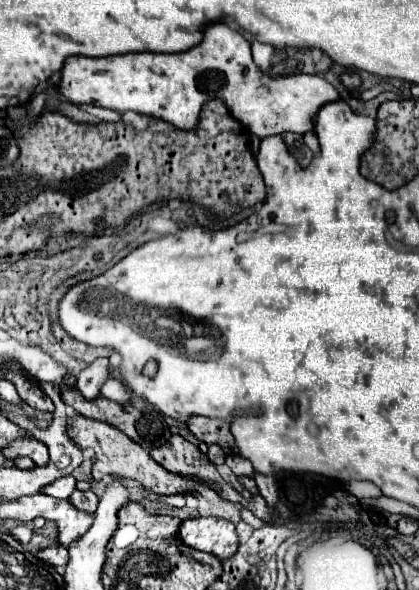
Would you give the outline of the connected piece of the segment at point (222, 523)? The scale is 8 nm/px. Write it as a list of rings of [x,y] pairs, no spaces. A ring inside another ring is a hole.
[[[190,518],[180,524],[180,542],[218,556],[220,560],[230,558],[238,548],[238,534],[234,524],[222,518]]]

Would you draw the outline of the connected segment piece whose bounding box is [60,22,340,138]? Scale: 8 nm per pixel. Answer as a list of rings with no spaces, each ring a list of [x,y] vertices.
[[[224,22],[206,26],[202,42],[186,52],[141,52],[108,58],[70,56],[62,68],[60,92],[72,104],[94,104],[116,112],[132,110],[162,118],[184,130],[192,130],[198,124],[204,102],[220,98],[232,116],[258,138],[282,132],[306,134],[314,130],[318,110],[326,102],[340,98],[336,88],[320,76],[270,76],[260,72],[252,60],[250,42]]]

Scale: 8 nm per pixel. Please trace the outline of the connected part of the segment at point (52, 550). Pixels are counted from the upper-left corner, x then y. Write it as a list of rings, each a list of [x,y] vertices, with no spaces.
[[[50,546],[50,548],[44,548],[36,554],[38,560],[50,564],[50,566],[66,566],[68,564],[68,550],[64,546]]]

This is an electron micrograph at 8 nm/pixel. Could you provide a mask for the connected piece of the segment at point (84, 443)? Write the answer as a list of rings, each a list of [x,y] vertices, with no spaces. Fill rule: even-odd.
[[[78,416],[70,422],[68,434],[80,448],[94,448],[96,460],[94,460],[92,474],[94,474],[96,482],[102,480],[102,476],[106,476],[106,474],[118,476],[118,478],[132,478],[132,480],[142,482],[148,490],[152,490],[156,494],[184,494],[186,490],[194,490],[198,484],[202,484],[194,478],[186,478],[186,476],[180,476],[180,474],[166,472],[158,462],[152,460],[152,456],[140,444],[132,442],[126,434],[122,434],[120,430],[116,430],[116,428],[104,424],[104,422],[96,422],[96,420]]]

